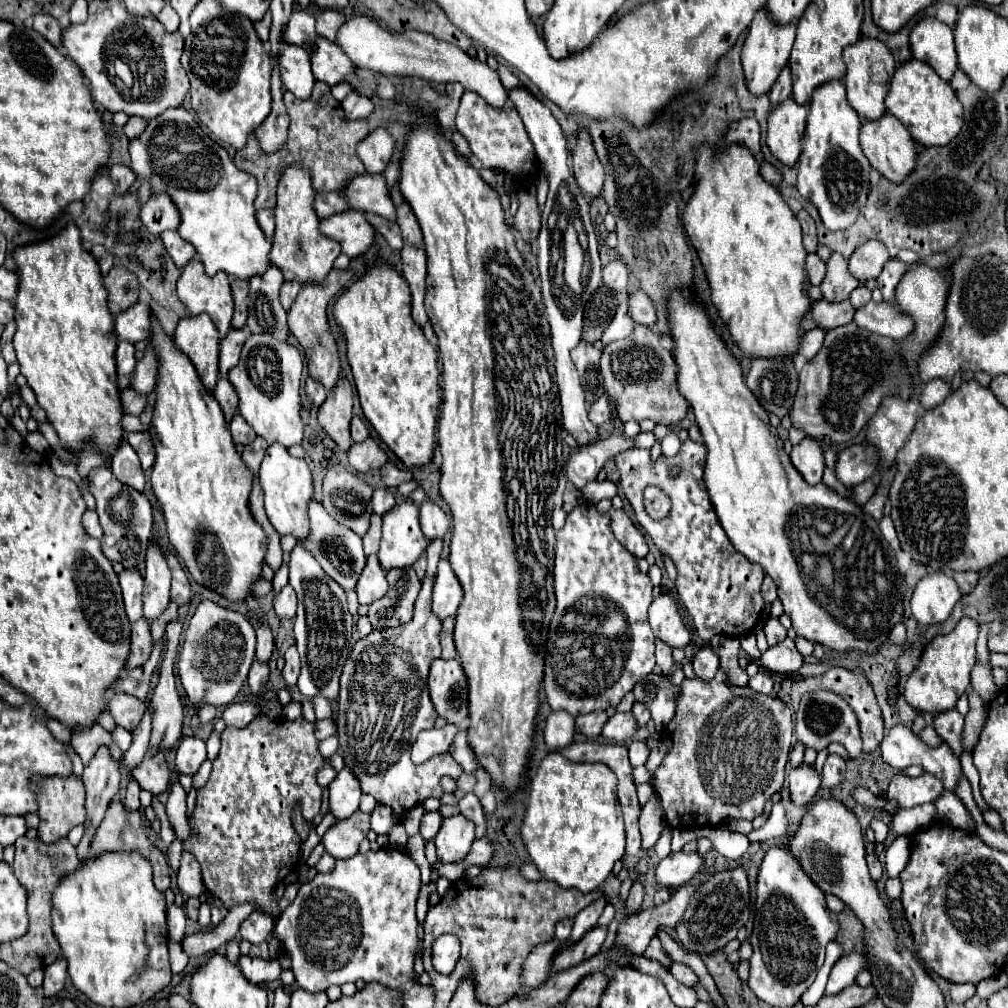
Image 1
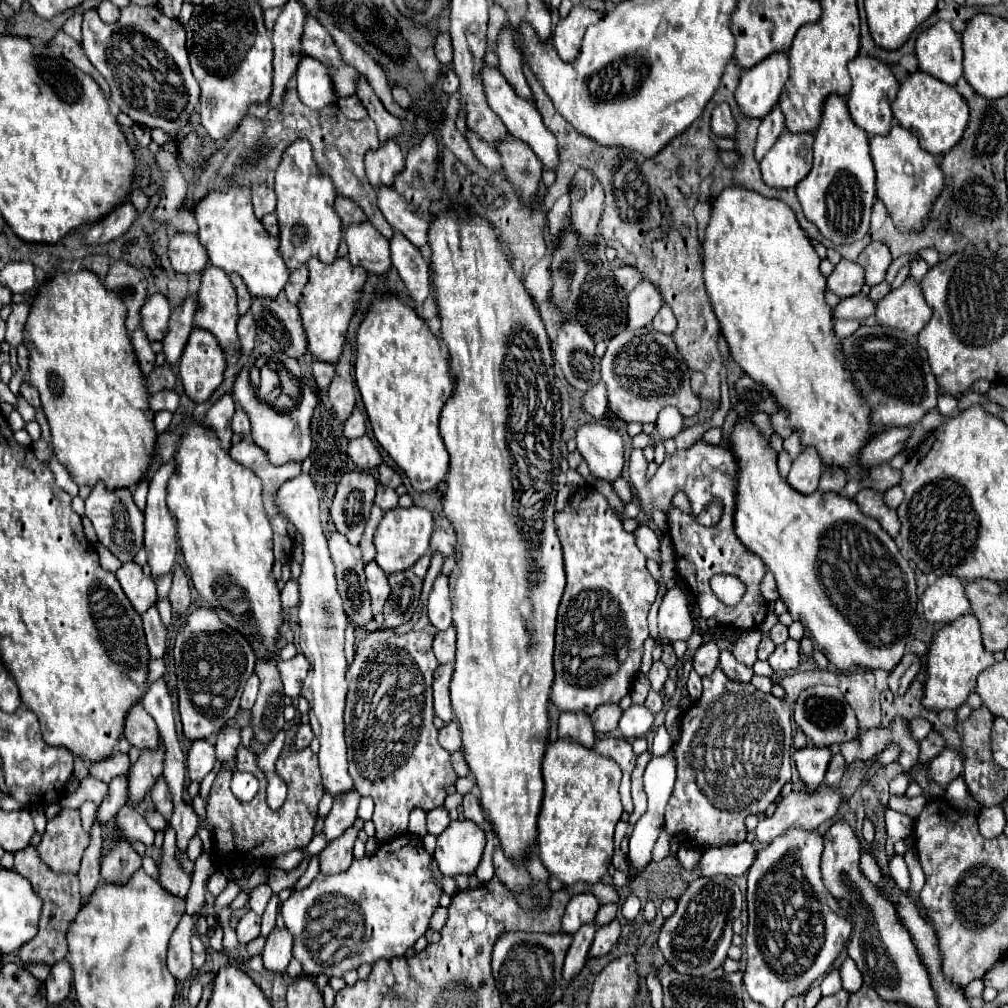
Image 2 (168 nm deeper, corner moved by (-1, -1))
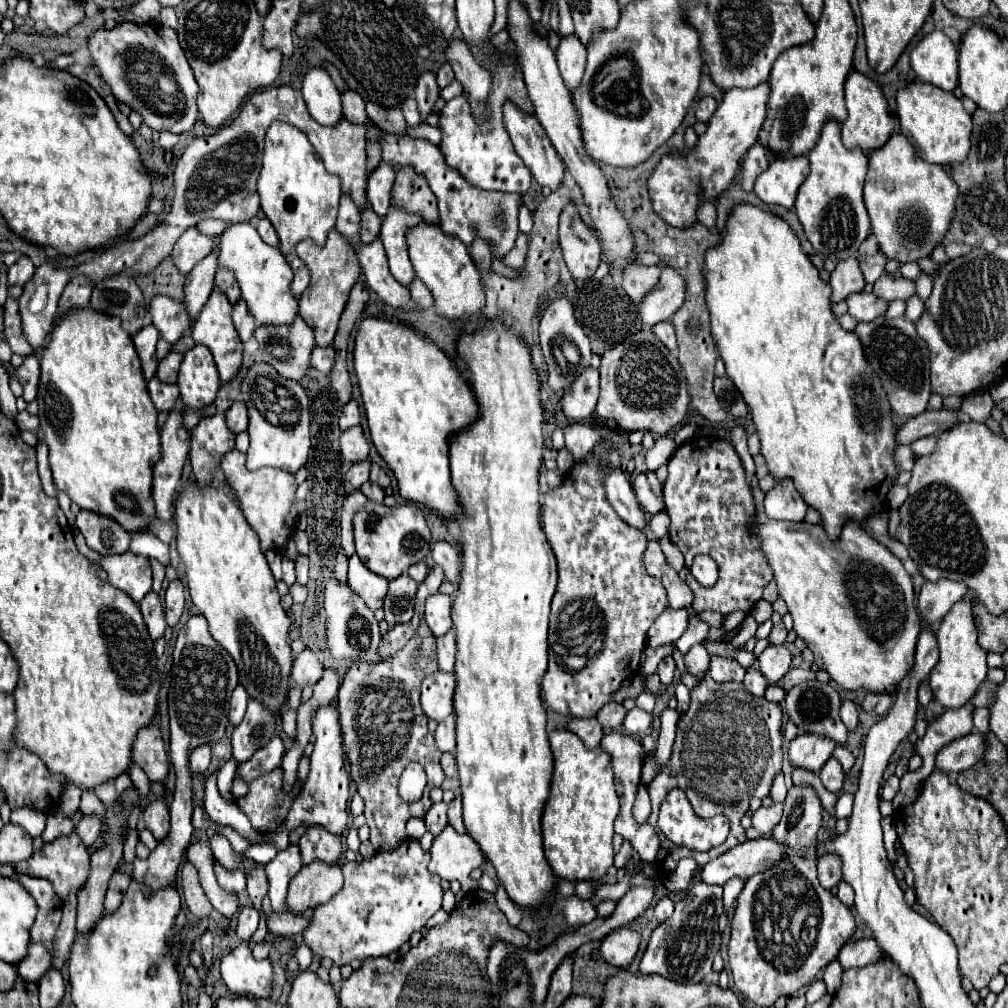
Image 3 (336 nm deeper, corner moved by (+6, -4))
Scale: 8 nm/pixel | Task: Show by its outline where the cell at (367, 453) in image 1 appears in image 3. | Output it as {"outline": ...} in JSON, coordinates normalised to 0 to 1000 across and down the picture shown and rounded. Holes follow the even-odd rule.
{"outline":[[[349,424],[339,430],[337,434],[337,445],[343,457],[355,459],[359,455],[365,455],[365,439],[361,436],[359,424]]]}

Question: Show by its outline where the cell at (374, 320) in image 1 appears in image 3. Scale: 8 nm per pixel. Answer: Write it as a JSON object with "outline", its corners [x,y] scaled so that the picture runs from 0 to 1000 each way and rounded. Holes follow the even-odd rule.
{"outline":[[[359,316],[351,336],[351,370],[359,390],[369,439],[391,467],[401,495],[421,499],[437,513],[454,509],[446,479],[444,432],[464,424],[474,402],[452,362],[423,334],[395,318]]]}

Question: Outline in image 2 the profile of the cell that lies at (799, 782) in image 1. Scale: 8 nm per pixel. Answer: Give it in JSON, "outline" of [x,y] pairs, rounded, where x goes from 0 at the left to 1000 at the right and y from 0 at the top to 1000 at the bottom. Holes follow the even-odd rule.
{"outline":[[[799,740],[795,744],[789,744],[787,754],[789,754],[789,760],[791,760],[795,772],[799,774],[801,782],[811,782],[811,778],[816,776],[824,750],[826,750],[824,744],[818,740],[816,742]]]}

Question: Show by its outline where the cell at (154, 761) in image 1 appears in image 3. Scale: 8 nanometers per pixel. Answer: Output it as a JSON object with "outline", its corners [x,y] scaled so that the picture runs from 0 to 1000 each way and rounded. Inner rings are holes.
{"outline":[[[153,793],[149,795],[143,805],[141,805],[141,811],[143,811],[143,816],[145,820],[153,826],[153,830],[159,834],[163,832],[163,828],[167,826],[169,822],[169,813],[167,813],[167,799],[159,793]]]}

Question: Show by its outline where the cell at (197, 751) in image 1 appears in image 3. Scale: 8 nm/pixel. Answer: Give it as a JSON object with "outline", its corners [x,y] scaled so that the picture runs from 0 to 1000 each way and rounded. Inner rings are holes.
{"outline":[[[198,739],[188,747],[188,763],[190,767],[202,767],[208,759],[208,741]]]}

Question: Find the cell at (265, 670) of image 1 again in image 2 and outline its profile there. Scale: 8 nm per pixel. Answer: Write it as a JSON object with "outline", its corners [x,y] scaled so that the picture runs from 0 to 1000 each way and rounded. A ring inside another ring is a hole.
{"outline":[[[249,669],[245,679],[243,679],[243,685],[239,688],[239,702],[241,704],[247,704],[251,698],[253,698],[253,692],[255,692],[255,683],[257,683],[257,675],[255,675],[255,669]]]}

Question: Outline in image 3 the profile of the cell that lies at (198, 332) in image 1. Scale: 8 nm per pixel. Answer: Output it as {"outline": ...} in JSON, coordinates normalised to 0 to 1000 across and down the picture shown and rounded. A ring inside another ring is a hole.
{"outline":[[[192,342],[188,348],[183,350],[177,372],[177,386],[187,406],[198,408],[212,400],[218,386],[218,374],[208,346]]]}

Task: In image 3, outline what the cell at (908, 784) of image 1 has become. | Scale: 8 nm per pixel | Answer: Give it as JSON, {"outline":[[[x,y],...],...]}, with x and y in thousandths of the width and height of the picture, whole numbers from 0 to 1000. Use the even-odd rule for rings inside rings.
{"outline":[[[962,727],[935,741],[929,749],[929,763],[948,769],[962,763],[976,747],[976,731],[972,727]]]}

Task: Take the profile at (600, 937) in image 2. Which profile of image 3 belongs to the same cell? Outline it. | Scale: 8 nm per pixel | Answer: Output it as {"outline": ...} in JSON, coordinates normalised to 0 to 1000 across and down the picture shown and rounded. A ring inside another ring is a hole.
{"outline":[[[615,920],[597,932],[595,947],[601,953],[605,953],[605,957],[623,959],[633,943],[633,938],[635,938],[635,926]]]}

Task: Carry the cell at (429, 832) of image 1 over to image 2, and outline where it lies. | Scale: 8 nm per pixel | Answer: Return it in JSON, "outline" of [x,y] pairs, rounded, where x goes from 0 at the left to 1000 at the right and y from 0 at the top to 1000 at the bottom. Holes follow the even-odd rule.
{"outline":[[[439,800],[424,806],[424,821],[426,821],[426,827],[430,827],[430,829],[436,829],[445,819],[445,815],[447,815],[445,806]]]}

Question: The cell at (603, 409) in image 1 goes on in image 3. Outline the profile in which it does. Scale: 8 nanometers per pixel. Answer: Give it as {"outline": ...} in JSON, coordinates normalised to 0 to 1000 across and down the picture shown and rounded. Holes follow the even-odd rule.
{"outline":[[[583,364],[569,382],[560,388],[558,408],[565,418],[581,418],[585,416],[593,396],[593,368]]]}

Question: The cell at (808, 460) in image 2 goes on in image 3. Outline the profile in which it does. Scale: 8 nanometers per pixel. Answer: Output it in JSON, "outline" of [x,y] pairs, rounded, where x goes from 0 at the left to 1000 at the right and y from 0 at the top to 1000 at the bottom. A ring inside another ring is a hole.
{"outline":[[[786,475],[770,477],[770,481],[760,489],[758,507],[764,515],[776,517],[796,517],[800,511],[800,497],[792,491]]]}

